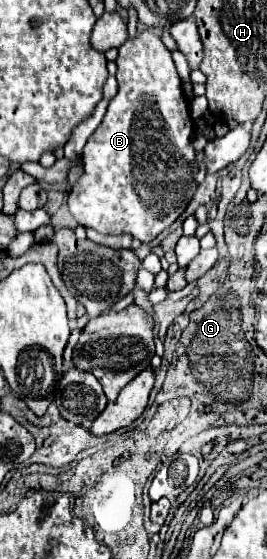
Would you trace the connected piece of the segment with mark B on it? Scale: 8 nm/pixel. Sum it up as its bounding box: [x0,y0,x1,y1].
[69,30,197,242]

